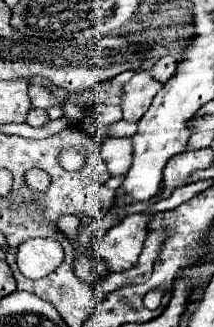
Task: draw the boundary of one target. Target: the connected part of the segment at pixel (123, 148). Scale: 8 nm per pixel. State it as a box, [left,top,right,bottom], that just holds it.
[101,137,133,175]

